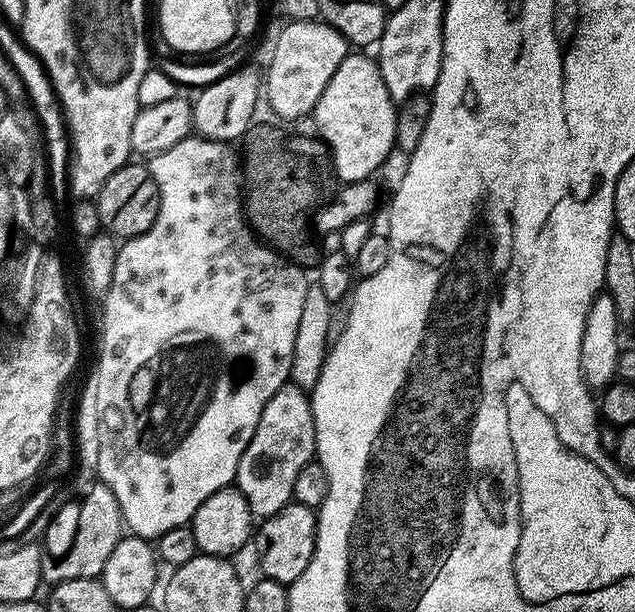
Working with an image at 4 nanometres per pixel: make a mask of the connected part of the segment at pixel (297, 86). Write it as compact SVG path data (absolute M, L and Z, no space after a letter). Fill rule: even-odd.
M322 19L313 22L292 20L284 25L275 40L271 61L267 64L265 100L271 104L280 121L294 122L303 115L314 113L329 78L333 78L337 66L341 66L349 54L349 45L341 33L324 24Z

